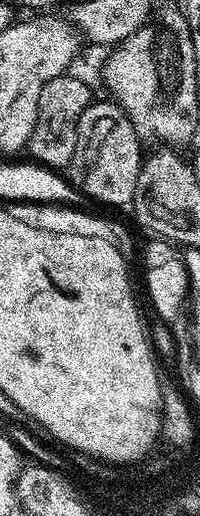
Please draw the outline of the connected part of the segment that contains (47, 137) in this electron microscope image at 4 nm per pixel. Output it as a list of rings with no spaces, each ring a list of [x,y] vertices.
[[[70,73],[55,77],[43,85],[43,93],[39,93],[39,113],[35,121],[35,129],[27,144],[28,158],[44,167],[54,169],[68,168],[75,157],[75,141],[79,129],[79,117],[83,117],[83,109],[94,102],[95,95],[89,92],[84,78],[77,78]]]

